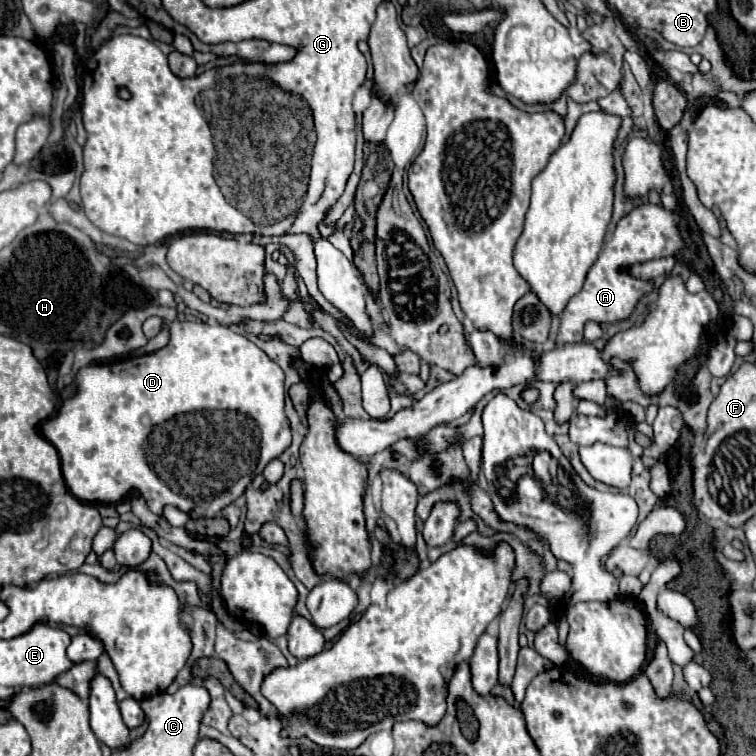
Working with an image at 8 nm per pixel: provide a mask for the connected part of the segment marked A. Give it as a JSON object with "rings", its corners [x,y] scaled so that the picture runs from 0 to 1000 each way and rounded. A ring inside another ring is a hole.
{"rings":[[[861,269],[837,276],[829,287],[824,287],[816,295],[813,308],[803,316],[792,343],[779,356],[771,382],[761,393],[755,393],[750,409],[742,417],[739,443],[737,443],[734,454],[737,456],[769,454],[771,451],[771,430],[776,425],[813,427],[813,425],[829,422],[837,414],[840,401],[848,396],[848,390],[861,385],[861,374],[840,369],[829,361],[821,361],[819,353],[858,345],[858,343],[872,343],[880,337],[893,337],[901,327],[903,327],[903,316],[898,311],[890,282],[885,282],[880,274],[861,271]]]}

